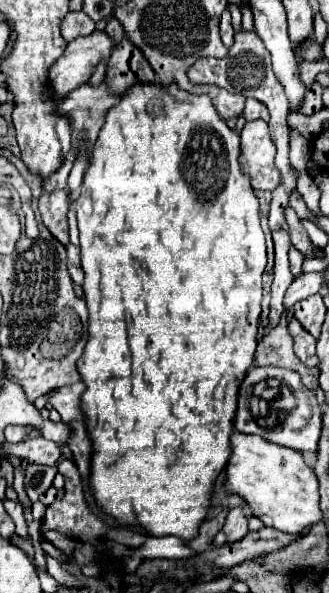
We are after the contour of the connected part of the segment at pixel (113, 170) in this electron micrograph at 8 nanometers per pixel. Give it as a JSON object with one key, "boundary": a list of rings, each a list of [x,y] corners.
{"boundary":[[[152,83],[152,85],[132,85],[132,89],[128,89],[128,93],[120,95],[118,105],[114,105],[112,109],[108,109],[104,125],[98,133],[96,143],[92,145],[92,155],[90,155],[90,163],[88,169],[84,173],[84,183],[82,183],[82,191],[80,197],[76,199],[76,213],[78,213],[78,231],[80,231],[80,249],[82,249],[82,269],[84,269],[84,299],[88,305],[88,313],[90,313],[90,327],[88,327],[88,343],[84,349],[84,355],[78,361],[78,371],[82,375],[82,381],[86,383],[86,393],[82,395],[82,411],[88,417],[86,429],[90,433],[92,445],[94,445],[94,453],[92,453],[92,477],[90,477],[90,487],[92,493],[98,501],[98,505],[112,517],[120,519],[122,523],[130,523],[130,525],[142,525],[150,535],[162,537],[162,535],[176,535],[180,539],[192,539],[196,537],[196,529],[202,523],[202,519],[206,517],[208,505],[210,505],[210,491],[212,491],[212,483],[216,481],[216,477],[222,473],[222,469],[228,463],[230,457],[230,435],[234,431],[234,413],[236,413],[236,393],[238,387],[246,375],[246,371],[252,367],[254,363],[254,351],[256,351],[256,333],[258,333],[258,319],[260,319],[260,299],[262,299],[262,273],[266,267],[266,241],[264,241],[264,233],[260,229],[260,207],[258,207],[258,197],[256,191],[252,189],[248,175],[242,171],[240,165],[240,137],[226,125],[226,121],[216,113],[216,107],[212,105],[212,99],[208,95],[192,95],[188,91],[182,91],[176,83],[172,85],[160,85],[160,83]]]}

